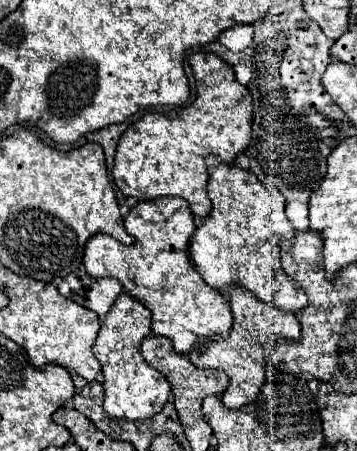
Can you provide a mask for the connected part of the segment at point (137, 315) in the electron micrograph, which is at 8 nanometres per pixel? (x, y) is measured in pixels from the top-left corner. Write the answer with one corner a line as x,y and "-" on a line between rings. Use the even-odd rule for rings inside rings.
122,292
110,312
106,314
98,338
94,342
94,356
102,364
104,374
104,410
112,418
122,420
146,420
162,410
162,406
170,400
170,384
164,374
146,364
140,354
140,342
150,334
152,312
140,304
130,294

